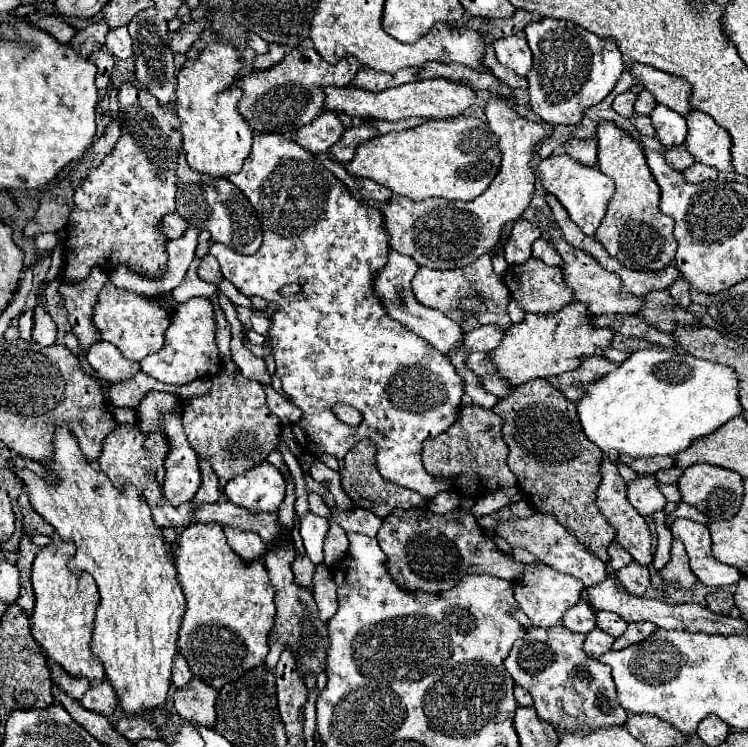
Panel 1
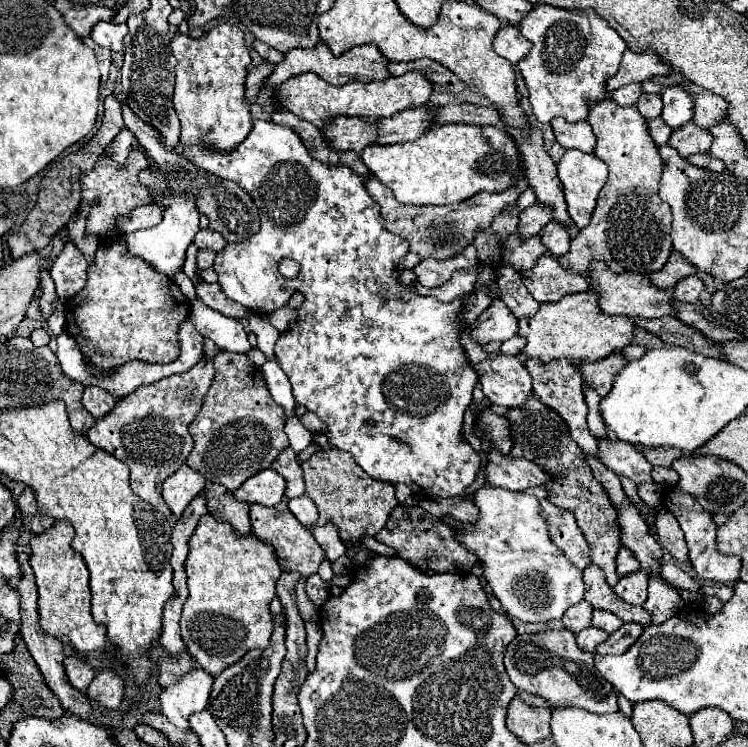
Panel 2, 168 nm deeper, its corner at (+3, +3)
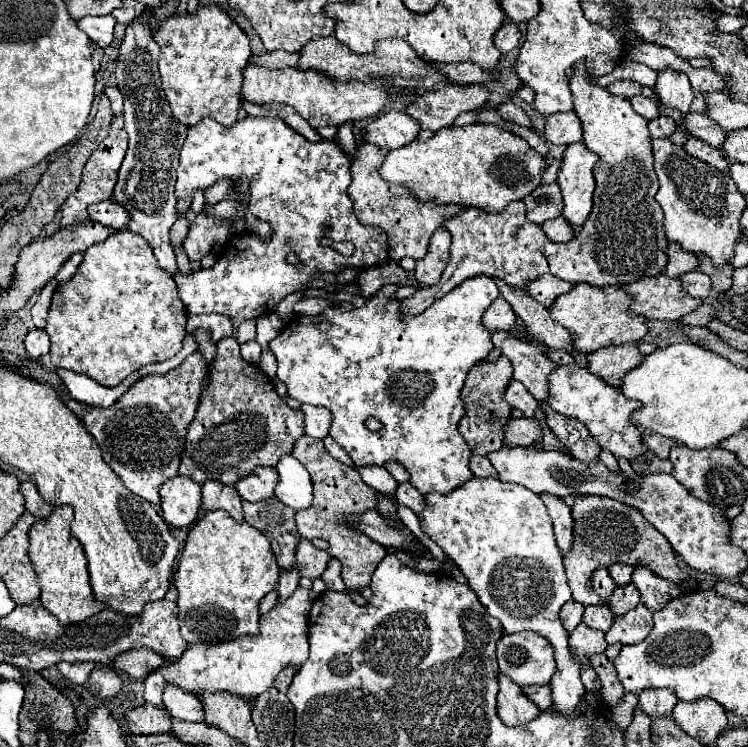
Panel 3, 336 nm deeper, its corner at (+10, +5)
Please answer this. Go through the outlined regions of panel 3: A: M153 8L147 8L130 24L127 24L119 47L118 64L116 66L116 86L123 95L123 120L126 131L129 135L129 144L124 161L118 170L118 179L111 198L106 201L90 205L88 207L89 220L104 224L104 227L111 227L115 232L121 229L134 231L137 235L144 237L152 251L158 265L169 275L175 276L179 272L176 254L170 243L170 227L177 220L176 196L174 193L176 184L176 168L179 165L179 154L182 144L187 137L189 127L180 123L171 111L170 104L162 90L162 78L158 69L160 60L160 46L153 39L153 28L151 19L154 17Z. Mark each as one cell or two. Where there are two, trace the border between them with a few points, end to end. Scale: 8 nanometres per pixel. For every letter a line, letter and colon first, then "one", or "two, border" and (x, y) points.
A: two, border (110, 198), (117, 201), (127, 211), (127, 228)

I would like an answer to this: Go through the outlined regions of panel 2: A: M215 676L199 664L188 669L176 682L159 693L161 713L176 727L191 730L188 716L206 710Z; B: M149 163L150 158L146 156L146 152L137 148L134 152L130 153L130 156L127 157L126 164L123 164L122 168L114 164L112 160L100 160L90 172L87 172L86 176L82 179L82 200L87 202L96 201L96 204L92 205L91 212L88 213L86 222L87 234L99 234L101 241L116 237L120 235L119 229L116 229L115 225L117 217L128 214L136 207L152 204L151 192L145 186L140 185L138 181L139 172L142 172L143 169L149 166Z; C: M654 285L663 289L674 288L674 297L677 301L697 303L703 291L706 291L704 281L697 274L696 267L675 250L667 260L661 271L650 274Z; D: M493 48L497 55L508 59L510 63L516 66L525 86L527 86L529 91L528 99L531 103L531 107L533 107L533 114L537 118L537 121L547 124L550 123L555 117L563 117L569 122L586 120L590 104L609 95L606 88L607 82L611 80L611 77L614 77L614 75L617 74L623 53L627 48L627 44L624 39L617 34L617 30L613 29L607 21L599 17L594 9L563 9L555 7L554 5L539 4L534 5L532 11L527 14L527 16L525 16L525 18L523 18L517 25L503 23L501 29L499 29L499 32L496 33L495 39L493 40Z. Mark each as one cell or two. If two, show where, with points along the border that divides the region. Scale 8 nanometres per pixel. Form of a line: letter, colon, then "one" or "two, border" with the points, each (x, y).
A: one
B: one
C: two, border (696, 273), (685, 276), (673, 287)
D: two, border (517, 25), (518, 30), (531, 43), (531, 46), (516, 66)

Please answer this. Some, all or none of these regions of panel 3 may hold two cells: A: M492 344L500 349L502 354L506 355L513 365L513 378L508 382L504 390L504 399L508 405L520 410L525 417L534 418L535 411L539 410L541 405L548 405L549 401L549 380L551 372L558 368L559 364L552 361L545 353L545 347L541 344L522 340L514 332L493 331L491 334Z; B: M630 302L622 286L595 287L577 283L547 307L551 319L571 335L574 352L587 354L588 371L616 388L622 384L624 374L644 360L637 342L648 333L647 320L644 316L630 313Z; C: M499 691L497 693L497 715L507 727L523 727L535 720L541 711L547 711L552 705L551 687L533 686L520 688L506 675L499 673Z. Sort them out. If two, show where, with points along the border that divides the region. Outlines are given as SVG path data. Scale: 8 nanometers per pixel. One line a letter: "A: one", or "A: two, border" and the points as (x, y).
A: two, border (512, 378), (517, 379), (523, 385), (539, 406)
B: two, border (636, 343), (633, 341), (605, 346), (587, 354)
C: two, border (523, 688), (522, 691), (541, 710)

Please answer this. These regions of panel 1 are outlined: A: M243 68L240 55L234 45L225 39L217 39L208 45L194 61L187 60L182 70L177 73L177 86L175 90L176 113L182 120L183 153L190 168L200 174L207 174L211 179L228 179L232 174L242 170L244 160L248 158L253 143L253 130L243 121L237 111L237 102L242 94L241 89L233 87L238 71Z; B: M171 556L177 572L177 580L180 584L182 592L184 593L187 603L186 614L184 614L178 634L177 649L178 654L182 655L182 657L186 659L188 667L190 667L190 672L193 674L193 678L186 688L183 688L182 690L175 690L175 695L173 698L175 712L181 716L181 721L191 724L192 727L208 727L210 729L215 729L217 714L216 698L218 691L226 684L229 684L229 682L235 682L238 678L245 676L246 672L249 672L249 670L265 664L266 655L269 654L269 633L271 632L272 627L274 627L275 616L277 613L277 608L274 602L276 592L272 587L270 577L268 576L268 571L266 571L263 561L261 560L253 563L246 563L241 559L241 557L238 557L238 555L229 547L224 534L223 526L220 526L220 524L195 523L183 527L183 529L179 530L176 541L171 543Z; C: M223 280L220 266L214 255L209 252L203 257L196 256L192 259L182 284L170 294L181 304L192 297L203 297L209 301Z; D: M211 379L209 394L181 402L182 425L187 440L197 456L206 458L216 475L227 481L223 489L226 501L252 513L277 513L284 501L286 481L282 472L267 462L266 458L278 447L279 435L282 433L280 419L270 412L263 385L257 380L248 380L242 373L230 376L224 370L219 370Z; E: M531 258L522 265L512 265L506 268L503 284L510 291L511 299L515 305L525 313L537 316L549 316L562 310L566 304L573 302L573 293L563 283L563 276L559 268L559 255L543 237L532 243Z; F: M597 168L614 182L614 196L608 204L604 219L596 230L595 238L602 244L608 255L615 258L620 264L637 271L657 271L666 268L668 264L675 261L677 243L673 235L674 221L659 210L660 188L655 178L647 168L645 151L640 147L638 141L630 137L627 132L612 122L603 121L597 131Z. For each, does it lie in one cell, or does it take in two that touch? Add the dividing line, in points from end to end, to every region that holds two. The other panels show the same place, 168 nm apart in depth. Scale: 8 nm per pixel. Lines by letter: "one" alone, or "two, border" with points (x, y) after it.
A: one
B: two, border (193, 677), (201, 679), (217, 691)
C: two, border (201, 257), (196, 274), (202, 280), (211, 282), (216, 287)
D: two, border (265, 460), (255, 463), (244, 472), (231, 477), (227, 481)
E: two, border (531, 257), (540, 259), (548, 265), (558, 266)
F: one

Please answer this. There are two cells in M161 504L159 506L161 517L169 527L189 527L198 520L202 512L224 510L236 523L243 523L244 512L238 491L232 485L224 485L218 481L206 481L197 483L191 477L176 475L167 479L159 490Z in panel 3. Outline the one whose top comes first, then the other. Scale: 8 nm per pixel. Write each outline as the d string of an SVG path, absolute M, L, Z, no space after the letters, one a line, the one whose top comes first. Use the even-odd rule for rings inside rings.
M176 475L159 490L161 517L169 527L189 527L198 520L201 510L201 483L191 477Z
M218 481L201 483L201 510L209 512L224 510L236 523L243 523L244 512L238 491L232 485L224 485Z

